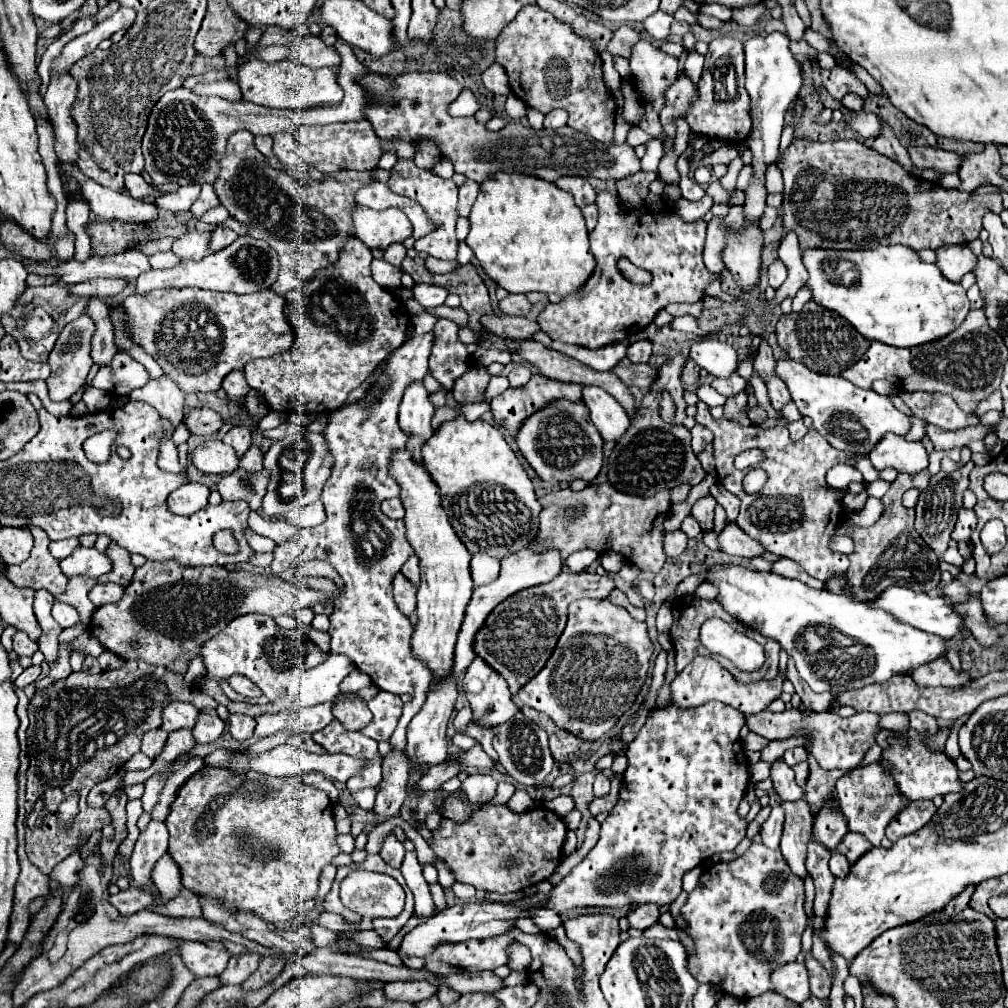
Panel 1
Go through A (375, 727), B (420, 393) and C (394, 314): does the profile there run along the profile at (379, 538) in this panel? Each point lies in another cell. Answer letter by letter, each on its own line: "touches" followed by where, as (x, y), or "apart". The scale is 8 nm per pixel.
A: touches (398, 722)
B: touches (398, 408)
C: touches (396, 348)

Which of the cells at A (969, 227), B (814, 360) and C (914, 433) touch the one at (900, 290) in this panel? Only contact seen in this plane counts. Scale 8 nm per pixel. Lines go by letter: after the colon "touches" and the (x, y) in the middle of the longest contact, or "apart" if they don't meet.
A: touches (861, 249)
B: touches (843, 318)
C: apart

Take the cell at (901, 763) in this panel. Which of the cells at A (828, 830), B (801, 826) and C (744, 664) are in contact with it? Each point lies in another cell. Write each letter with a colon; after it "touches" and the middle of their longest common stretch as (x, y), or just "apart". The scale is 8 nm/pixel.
A: apart
B: apart
C: apart

